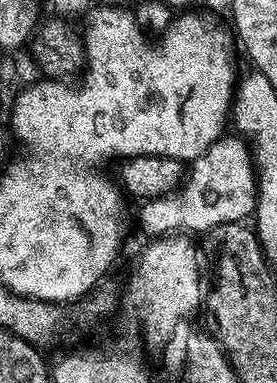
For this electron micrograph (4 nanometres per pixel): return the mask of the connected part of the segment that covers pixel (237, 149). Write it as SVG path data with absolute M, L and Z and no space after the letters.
M221 137L212 147L205 149L196 159L190 160L189 170L178 191L162 195L160 199L148 199L139 211L139 227L147 237L166 237L176 233L206 233L217 229L217 225L242 223L250 220L255 213L257 194L257 168L253 162L253 151L248 140L242 137L227 139Z

